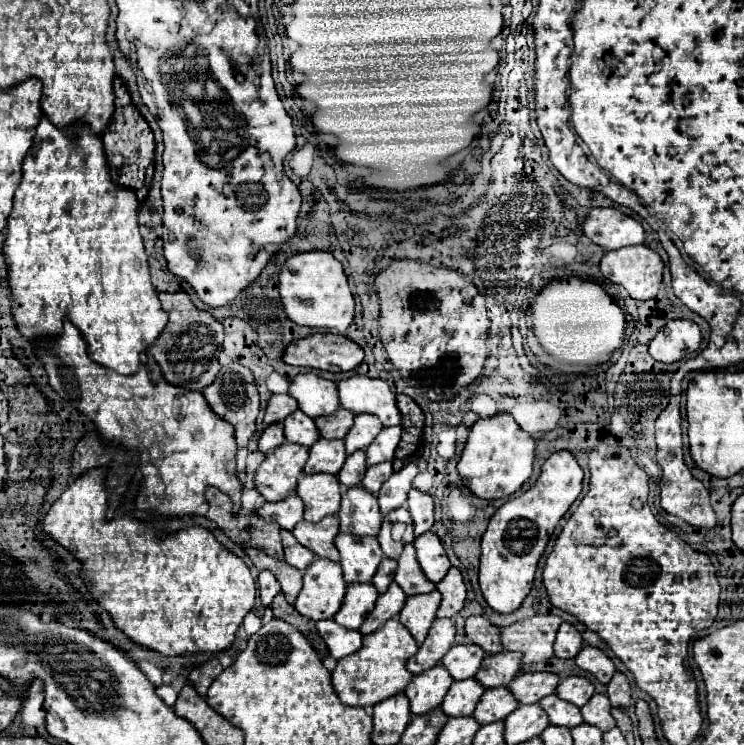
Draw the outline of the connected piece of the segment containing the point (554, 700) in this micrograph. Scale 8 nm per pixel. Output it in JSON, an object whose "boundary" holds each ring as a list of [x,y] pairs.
{"boundary":[[[548,695],[544,699],[540,699],[540,707],[544,709],[544,713],[548,715],[550,725],[560,725],[560,727],[578,727],[582,723],[582,713],[578,707],[574,707],[568,701],[562,701],[556,695]]]}

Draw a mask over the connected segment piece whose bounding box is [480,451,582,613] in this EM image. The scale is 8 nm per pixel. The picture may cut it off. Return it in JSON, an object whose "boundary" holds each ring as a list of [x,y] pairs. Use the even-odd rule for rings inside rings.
{"boundary":[[[558,451],[550,455],[538,481],[520,497],[504,503],[490,519],[486,533],[482,535],[480,555],[480,589],[496,613],[516,611],[524,597],[532,589],[538,561],[554,533],[558,521],[576,501],[582,491],[582,469],[570,451]]]}

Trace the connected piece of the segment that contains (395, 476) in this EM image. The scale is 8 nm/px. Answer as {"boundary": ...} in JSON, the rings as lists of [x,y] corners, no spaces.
{"boundary":[[[408,463],[398,473],[392,473],[384,481],[382,489],[378,491],[378,505],[382,515],[388,515],[392,509],[402,507],[406,503],[408,491],[412,489],[412,479],[416,477],[416,473],[418,473],[418,467],[414,463]]]}

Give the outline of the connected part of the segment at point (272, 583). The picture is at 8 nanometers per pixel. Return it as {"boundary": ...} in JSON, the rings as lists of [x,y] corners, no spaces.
{"boundary":[[[260,571],[260,575],[258,575],[258,591],[260,591],[260,603],[264,607],[270,607],[276,593],[280,593],[280,585],[278,585],[276,577],[270,571]]]}

